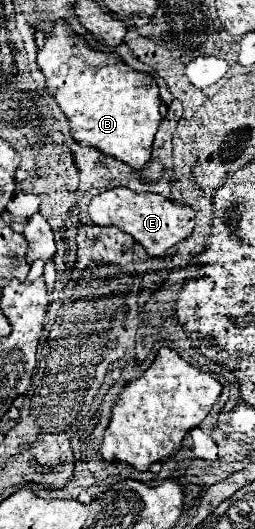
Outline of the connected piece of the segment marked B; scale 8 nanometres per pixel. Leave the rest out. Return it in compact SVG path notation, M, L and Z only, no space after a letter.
M58 20L52 36L46 38L44 48L38 50L38 68L46 76L48 90L54 94L58 106L66 114L70 128L72 128L72 138L82 144L82 146L92 146L100 150L102 154L108 154L120 162L126 162L130 168L140 170L152 154L152 142L156 136L156 130L162 122L160 116L160 92L158 84L150 74L136 72L130 66L126 66L114 52L96 52L92 50L82 36L76 36L68 30L64 20Z

